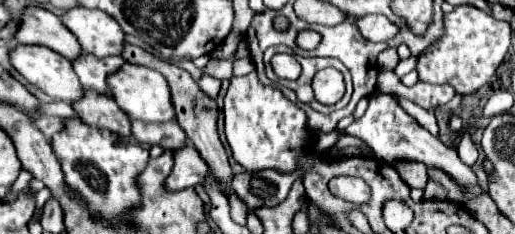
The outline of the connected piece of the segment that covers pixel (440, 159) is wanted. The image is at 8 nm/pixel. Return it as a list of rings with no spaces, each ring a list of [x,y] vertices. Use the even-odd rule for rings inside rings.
[[[375,93],[369,101],[369,107],[365,111],[365,115],[355,121],[353,125],[339,129],[339,133],[343,135],[351,135],[361,139],[365,145],[371,147],[371,151],[375,151],[375,157],[379,161],[385,163],[393,163],[397,159],[417,159],[423,161],[427,167],[439,169],[443,173],[447,173],[463,191],[463,203],[469,203],[471,199],[479,197],[483,193],[481,185],[477,183],[477,175],[473,173],[471,167],[467,167],[455,149],[443,145],[437,137],[433,137],[429,131],[425,131],[411,115],[407,115],[391,95],[383,95],[383,93]],[[365,139],[385,139],[385,141],[365,141]]]

